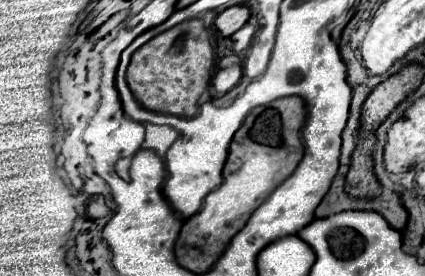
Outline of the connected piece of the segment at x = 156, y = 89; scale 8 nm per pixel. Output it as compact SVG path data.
M188 19L142 45L130 59L126 81L134 99L144 109L176 117L194 117L198 111L198 99L210 83L212 67L214 51L210 47L208 33L200 19Z

